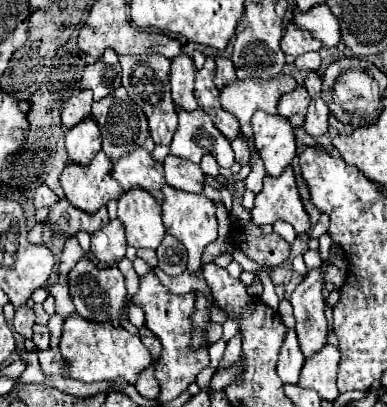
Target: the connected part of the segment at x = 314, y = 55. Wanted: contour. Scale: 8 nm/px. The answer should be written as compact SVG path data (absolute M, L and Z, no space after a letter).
M308 52L296 58L294 66L298 70L318 70L320 68L320 54L318 52Z

